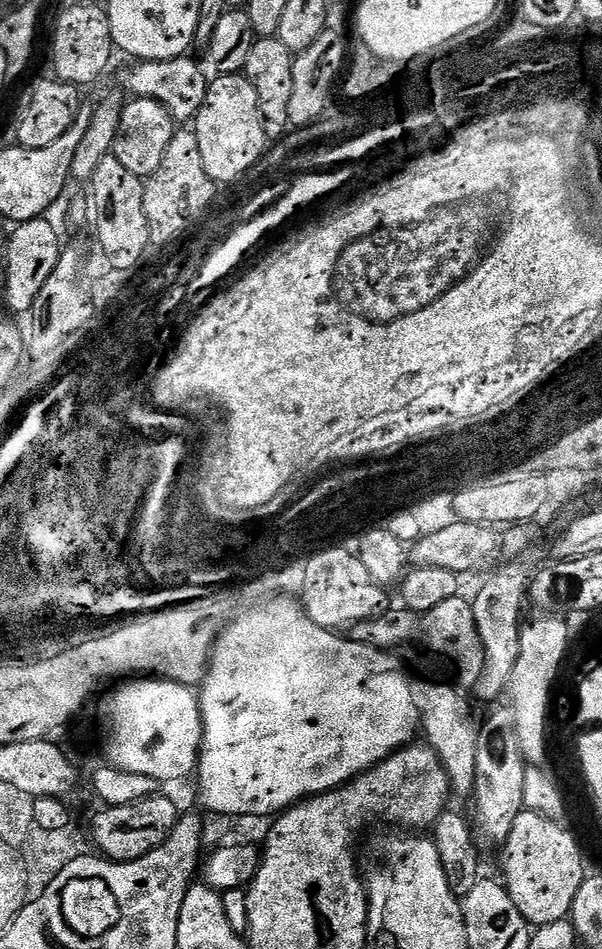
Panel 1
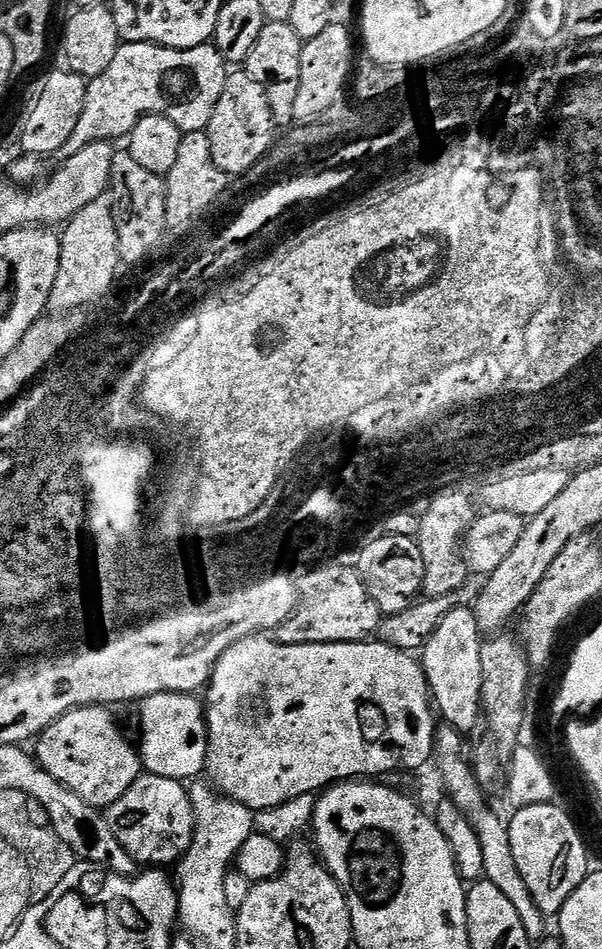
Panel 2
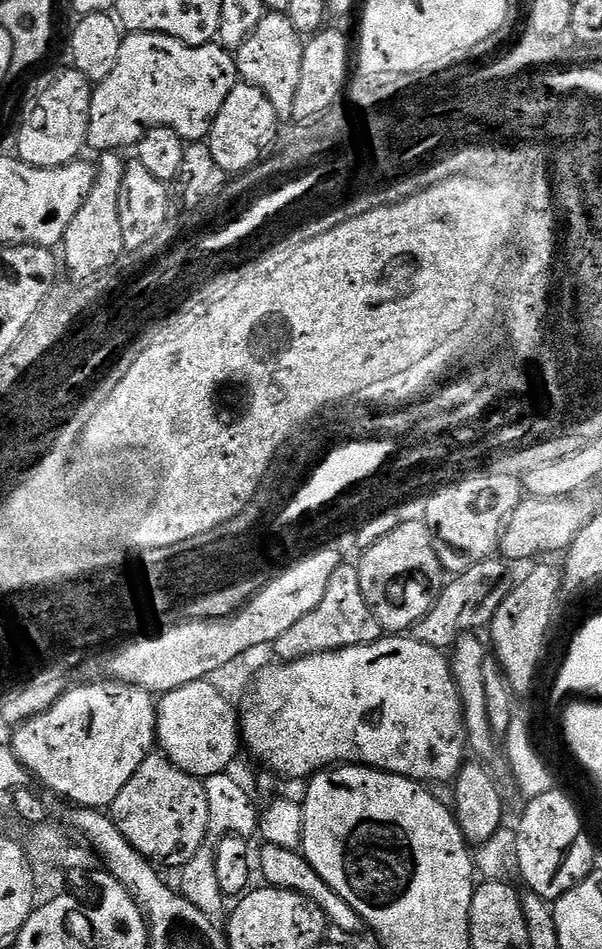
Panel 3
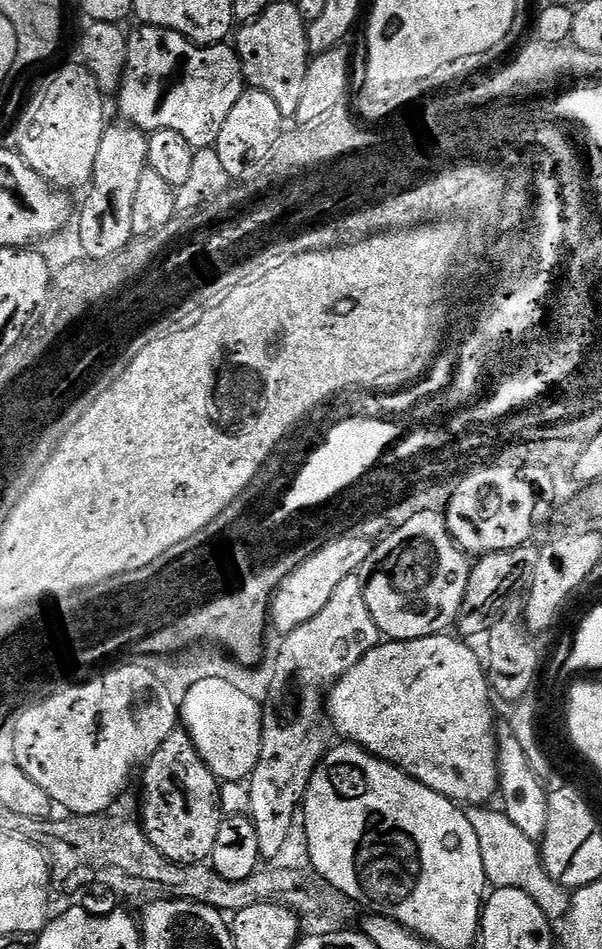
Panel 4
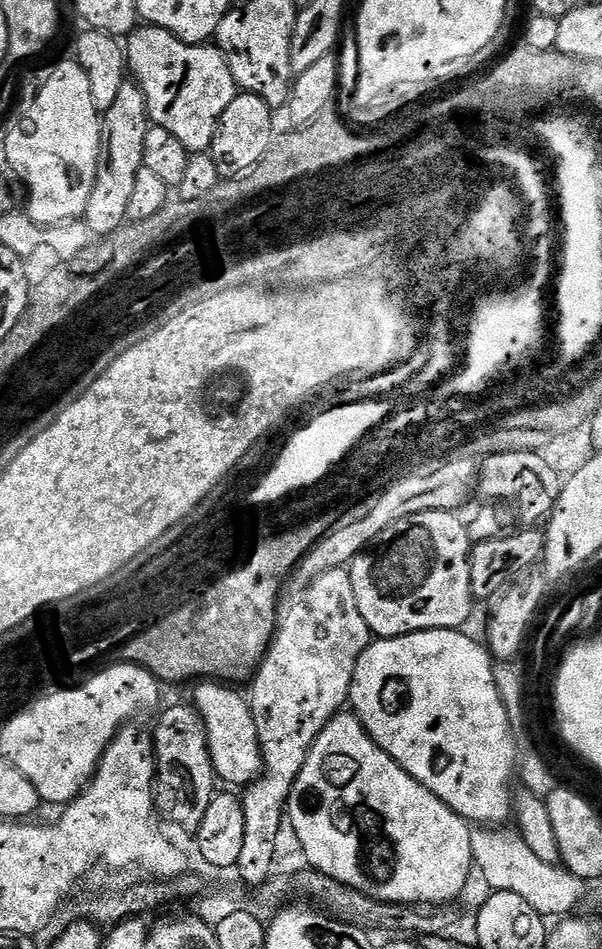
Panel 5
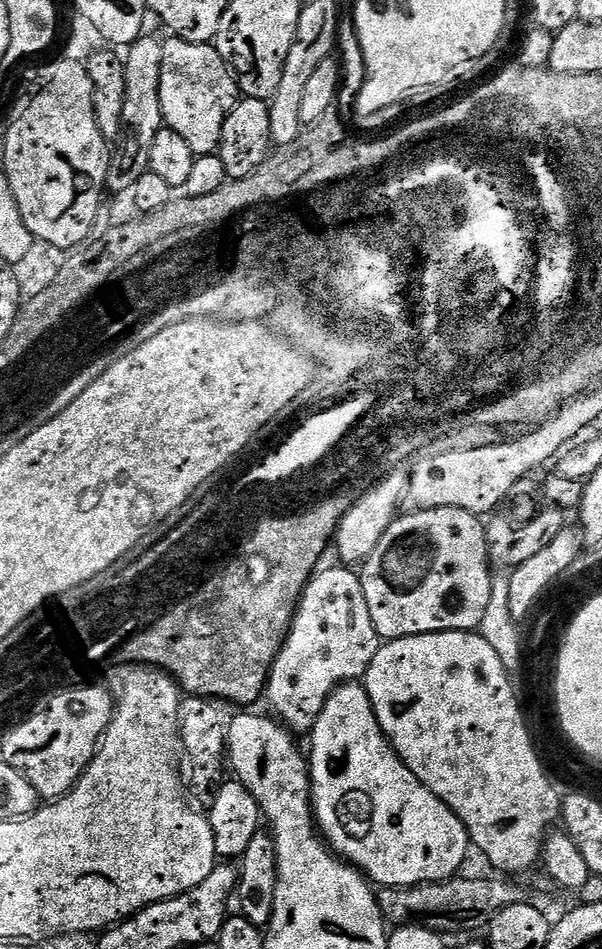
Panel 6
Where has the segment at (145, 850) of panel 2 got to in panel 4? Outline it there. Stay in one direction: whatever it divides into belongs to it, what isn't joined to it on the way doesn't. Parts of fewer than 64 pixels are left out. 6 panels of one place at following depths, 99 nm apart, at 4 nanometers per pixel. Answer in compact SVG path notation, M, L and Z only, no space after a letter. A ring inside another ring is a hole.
M183 730L171 732L158 746L156 753L143 765L144 781L140 784L140 816L146 838L166 859L175 864L203 864L214 850L214 837L222 819L218 799L218 781L216 775L204 764L204 759L196 755L196 748L191 744L188 733Z

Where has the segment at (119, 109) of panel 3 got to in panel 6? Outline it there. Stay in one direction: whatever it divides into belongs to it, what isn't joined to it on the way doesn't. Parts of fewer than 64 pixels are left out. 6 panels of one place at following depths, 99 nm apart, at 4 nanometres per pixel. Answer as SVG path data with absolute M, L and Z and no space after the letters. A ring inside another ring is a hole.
M179 38L168 39L172 40L163 41L160 83L164 123L170 130L182 134L182 138L190 142L190 150L194 150L197 156L211 156L220 147L222 126L242 93L232 69L212 44L191 44Z

